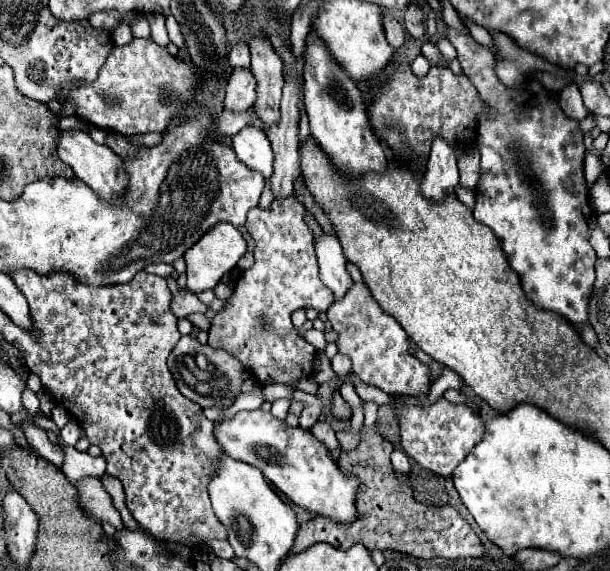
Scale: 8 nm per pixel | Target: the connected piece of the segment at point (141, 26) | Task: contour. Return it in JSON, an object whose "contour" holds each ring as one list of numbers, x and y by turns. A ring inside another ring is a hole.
{"contour":[[137,16,131,24,131,30,133,30,133,36,137,38,149,38,149,22,145,16]]}

